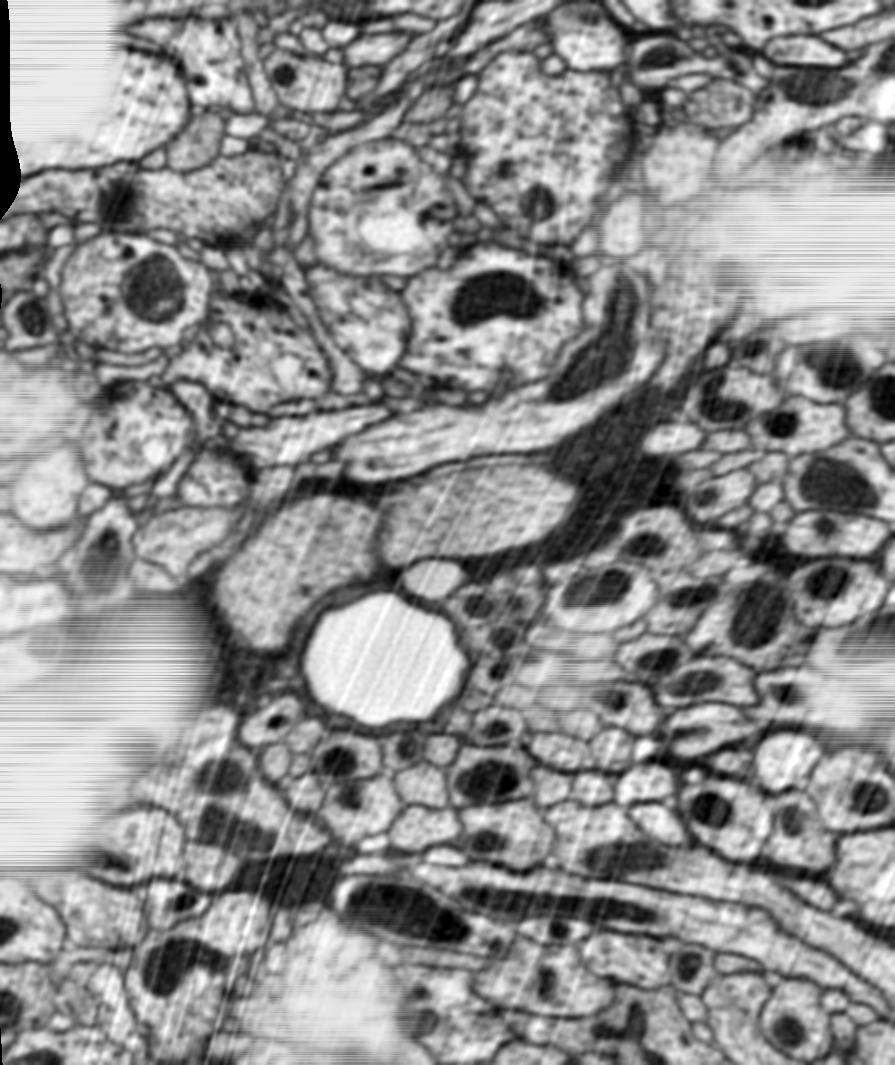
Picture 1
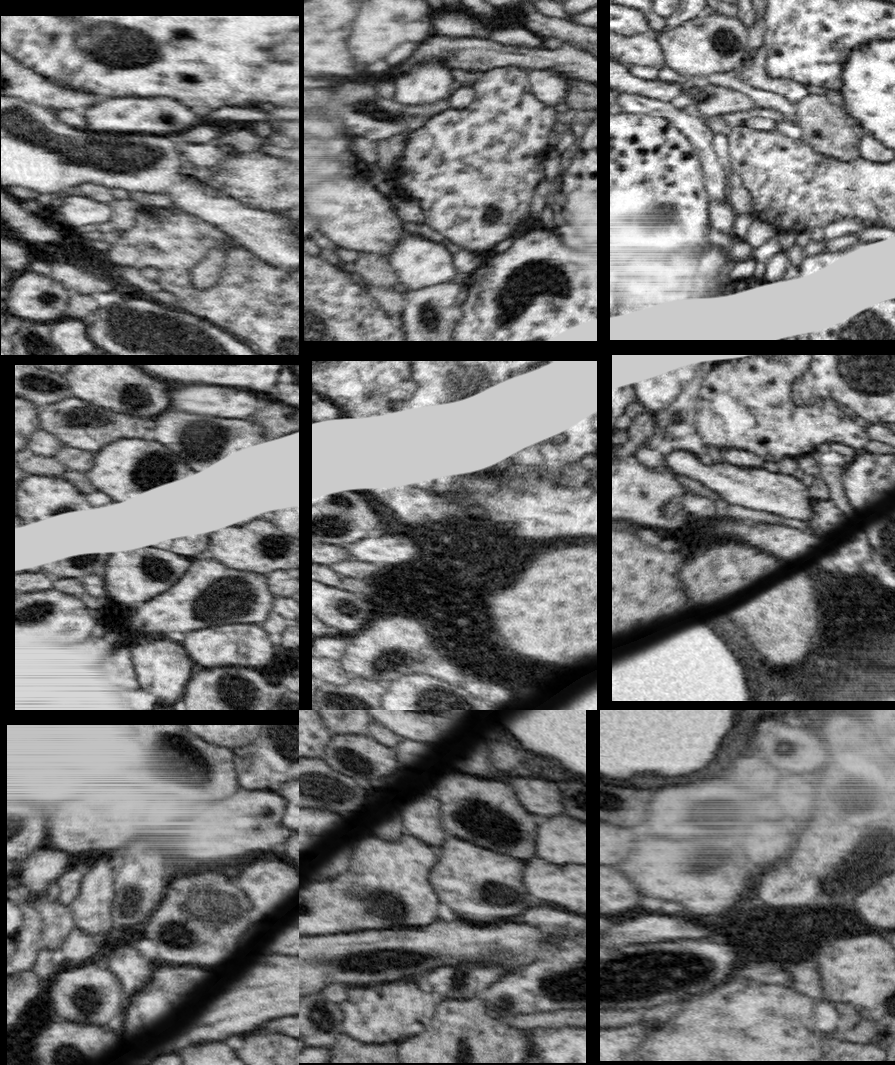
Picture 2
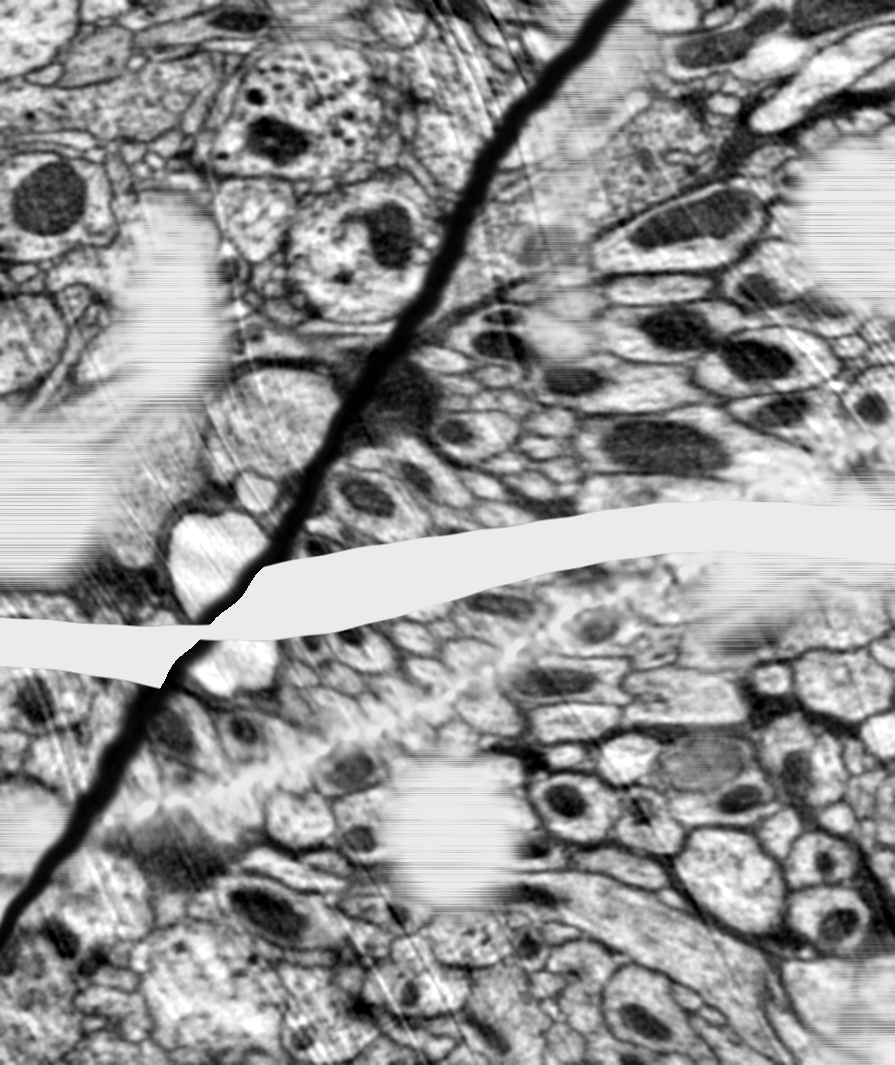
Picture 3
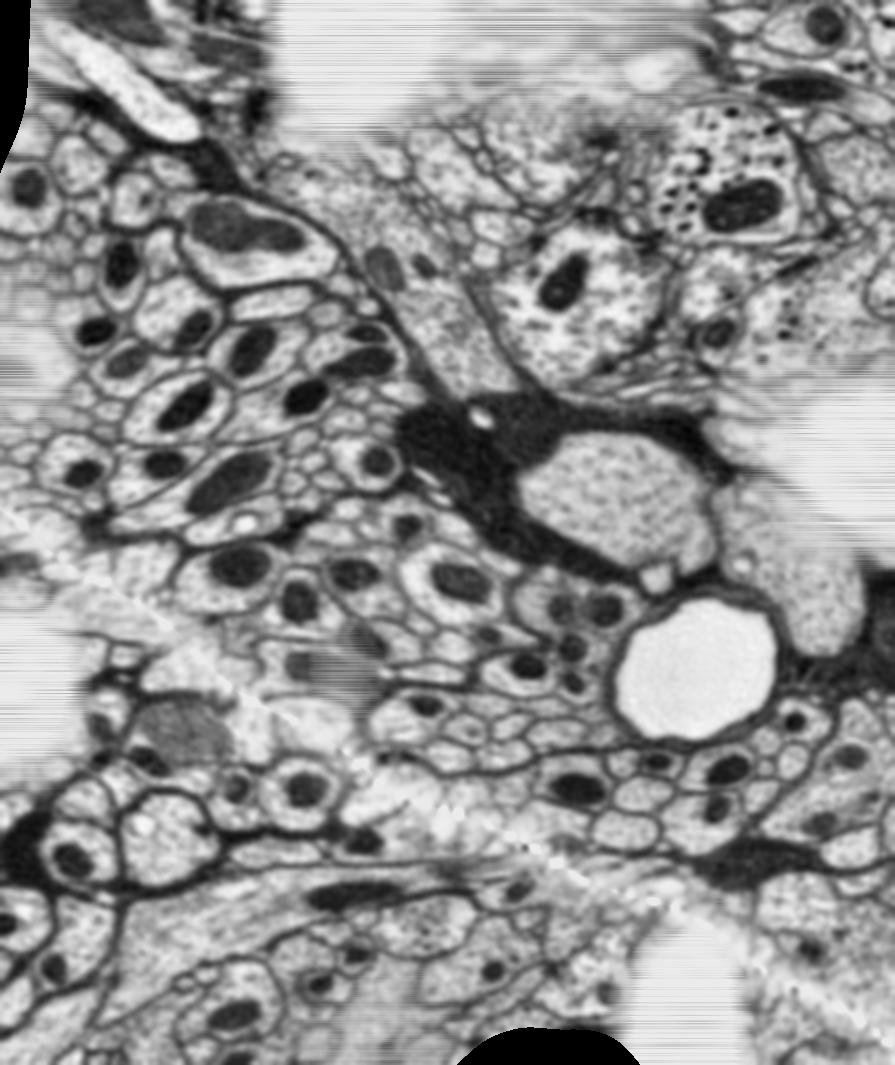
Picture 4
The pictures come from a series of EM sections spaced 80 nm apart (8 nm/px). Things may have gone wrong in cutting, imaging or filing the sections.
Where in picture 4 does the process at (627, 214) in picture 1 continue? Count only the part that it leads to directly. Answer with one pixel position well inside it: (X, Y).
(509, 230)

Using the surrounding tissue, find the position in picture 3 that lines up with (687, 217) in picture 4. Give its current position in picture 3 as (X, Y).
(321, 158)

